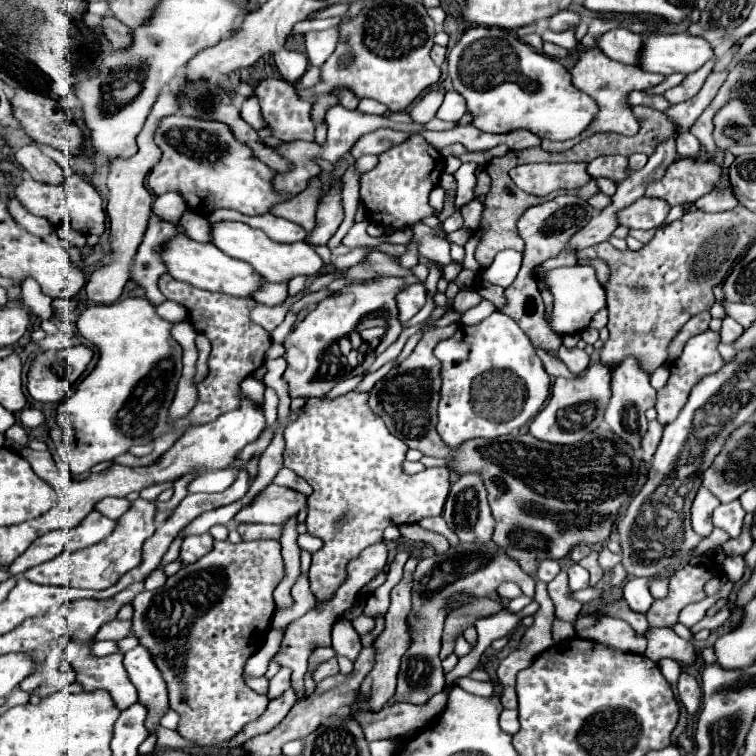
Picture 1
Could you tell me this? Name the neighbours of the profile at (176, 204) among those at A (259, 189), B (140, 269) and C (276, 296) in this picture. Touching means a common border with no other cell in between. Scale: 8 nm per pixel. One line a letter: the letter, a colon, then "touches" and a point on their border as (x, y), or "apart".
A: touches (176, 192)
B: touches (165, 221)
C: apart

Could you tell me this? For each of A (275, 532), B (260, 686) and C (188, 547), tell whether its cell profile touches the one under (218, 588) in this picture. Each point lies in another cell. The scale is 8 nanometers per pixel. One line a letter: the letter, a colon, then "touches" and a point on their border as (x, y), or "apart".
A: touches (262, 540)
B: touches (253, 689)
C: touches (201, 557)

